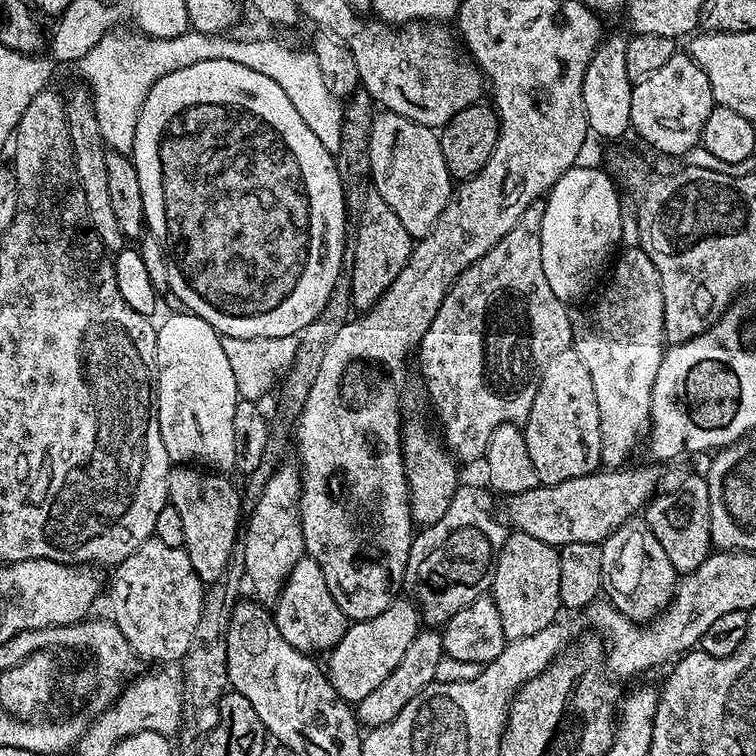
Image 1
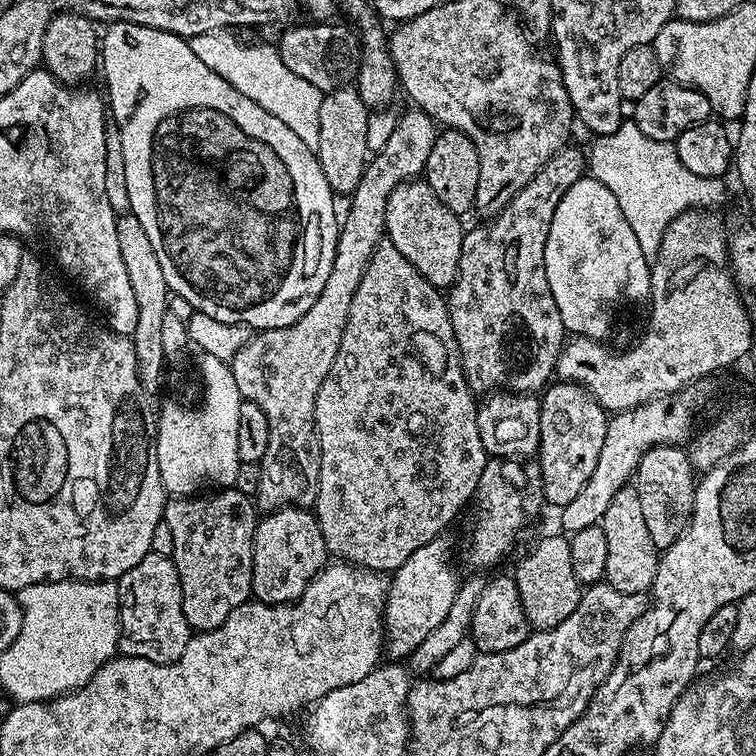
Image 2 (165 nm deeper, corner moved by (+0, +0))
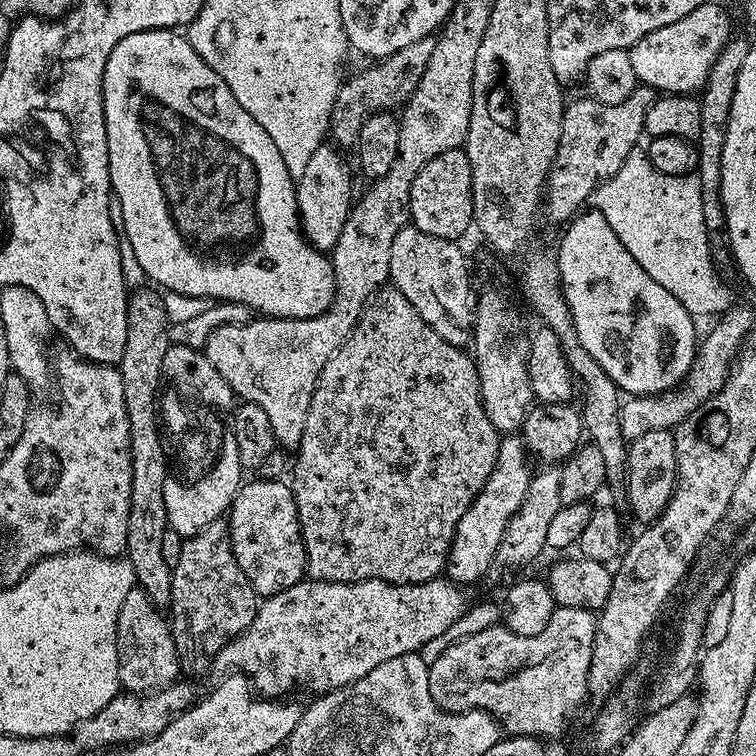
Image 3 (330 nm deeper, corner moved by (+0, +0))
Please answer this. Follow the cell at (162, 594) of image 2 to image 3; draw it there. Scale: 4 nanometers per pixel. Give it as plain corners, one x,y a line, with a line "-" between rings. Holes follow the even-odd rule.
139,586
132,588
122,601
122,610
118,610
116,627
116,645
118,646
118,674
120,687
128,694
147,694
159,692
177,683
181,675
180,659
172,630
165,613
150,602
150,598

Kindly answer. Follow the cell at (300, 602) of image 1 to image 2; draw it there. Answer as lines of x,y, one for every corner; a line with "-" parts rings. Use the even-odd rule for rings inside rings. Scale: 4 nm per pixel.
282,508
275,512
269,512
257,523
256,533
252,539
252,596
261,604
291,604
300,599
300,596
310,586
313,578
326,567
330,560
330,553
326,542
322,538
322,530
316,525
315,515
311,511
302,508

